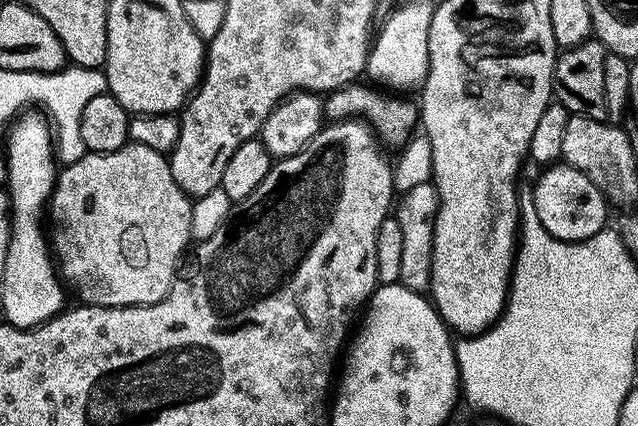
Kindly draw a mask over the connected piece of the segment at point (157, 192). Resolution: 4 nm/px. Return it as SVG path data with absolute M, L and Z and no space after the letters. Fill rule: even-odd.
M129 143L127 148L118 150L114 154L97 156L84 154L77 164L72 164L68 169L59 173L56 181L56 191L52 193L50 201L50 248L58 261L58 271L63 283L72 288L81 296L85 305L93 308L145 308L162 302L170 294L173 284L178 279L176 271L180 268L180 259L184 256L188 244L193 243L191 236L191 216L193 201L174 182L174 174L169 157L162 152L146 150L146 146Z

